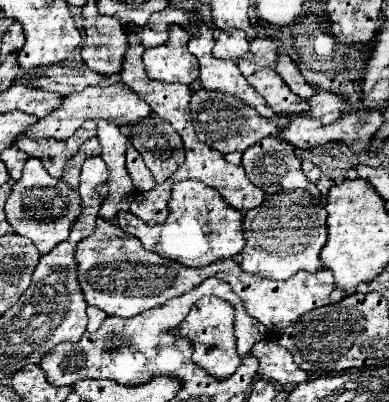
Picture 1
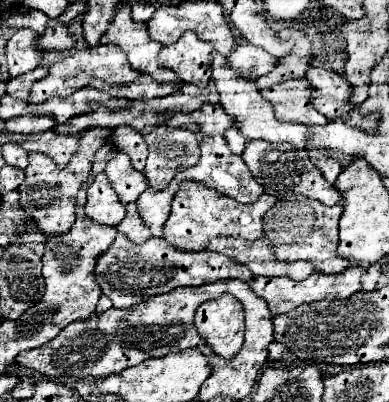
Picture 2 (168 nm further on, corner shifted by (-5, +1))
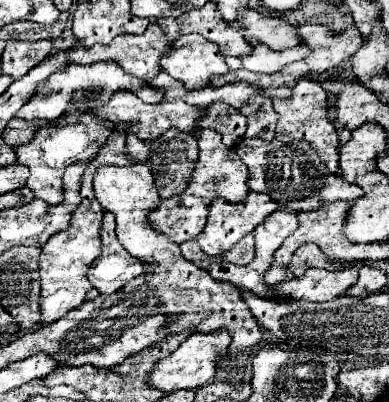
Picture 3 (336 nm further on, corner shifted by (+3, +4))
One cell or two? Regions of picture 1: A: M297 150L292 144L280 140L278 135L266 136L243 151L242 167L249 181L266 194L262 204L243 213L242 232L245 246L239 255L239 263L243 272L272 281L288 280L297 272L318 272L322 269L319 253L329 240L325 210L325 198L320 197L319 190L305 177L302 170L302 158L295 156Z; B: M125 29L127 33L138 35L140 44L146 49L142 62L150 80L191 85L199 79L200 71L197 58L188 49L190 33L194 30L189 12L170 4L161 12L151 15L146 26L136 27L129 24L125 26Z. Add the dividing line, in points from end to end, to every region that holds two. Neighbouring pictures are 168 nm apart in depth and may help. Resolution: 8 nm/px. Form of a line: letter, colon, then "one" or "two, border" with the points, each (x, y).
A: two, border (266, 195), (282, 189), (299, 188), (305, 189), (312, 195), (319, 197)
B: two, border (190, 32), (182, 25), (173, 23), (167, 29), (167, 38), (162, 43), (146, 49)

